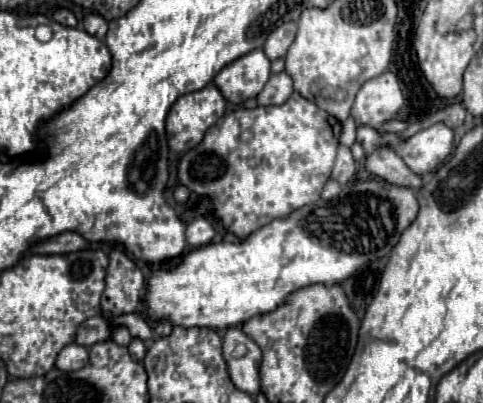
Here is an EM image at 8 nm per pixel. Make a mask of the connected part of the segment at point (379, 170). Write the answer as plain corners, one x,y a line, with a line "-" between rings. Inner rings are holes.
380,146
374,152
366,154
366,168
370,174
392,184
410,186
414,190
422,186
420,176
414,174
390,146

